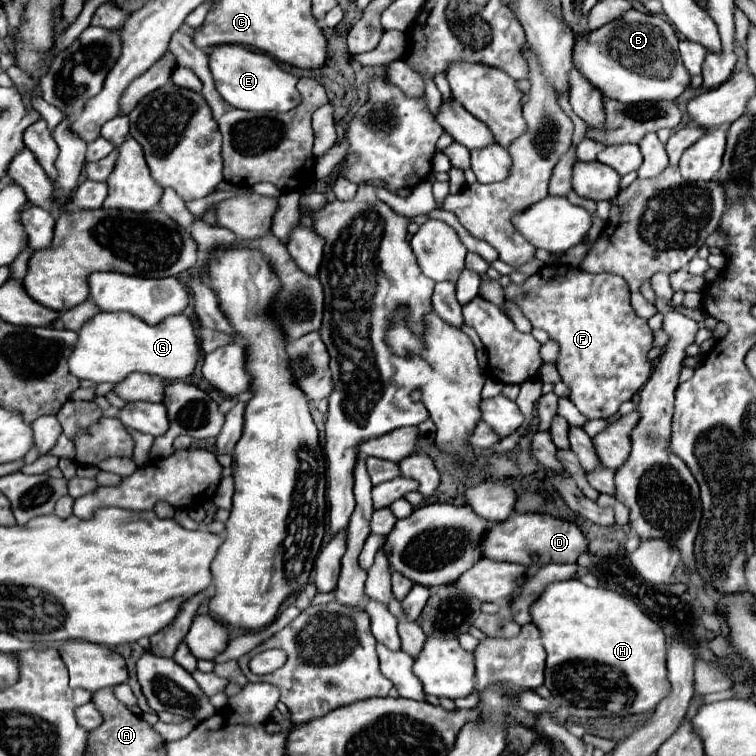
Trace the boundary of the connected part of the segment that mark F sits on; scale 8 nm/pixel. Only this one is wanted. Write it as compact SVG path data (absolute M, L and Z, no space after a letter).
M554 263L528 277L524 285L512 283L504 295L520 305L532 327L544 329L560 345L558 373L586 419L616 415L620 405L630 401L652 375L648 351L654 347L654 333L646 319L634 313L630 289L622 277L612 273L588 275L576 267Z

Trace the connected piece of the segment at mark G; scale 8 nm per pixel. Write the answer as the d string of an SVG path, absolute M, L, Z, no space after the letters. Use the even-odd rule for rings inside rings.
M128 311L98 313L80 329L78 335L74 353L68 359L70 373L78 379L90 379L94 383L118 383L134 371L168 381L184 379L194 373L200 357L194 321L188 315L172 315L172 319L166 319L160 327L152 327Z

